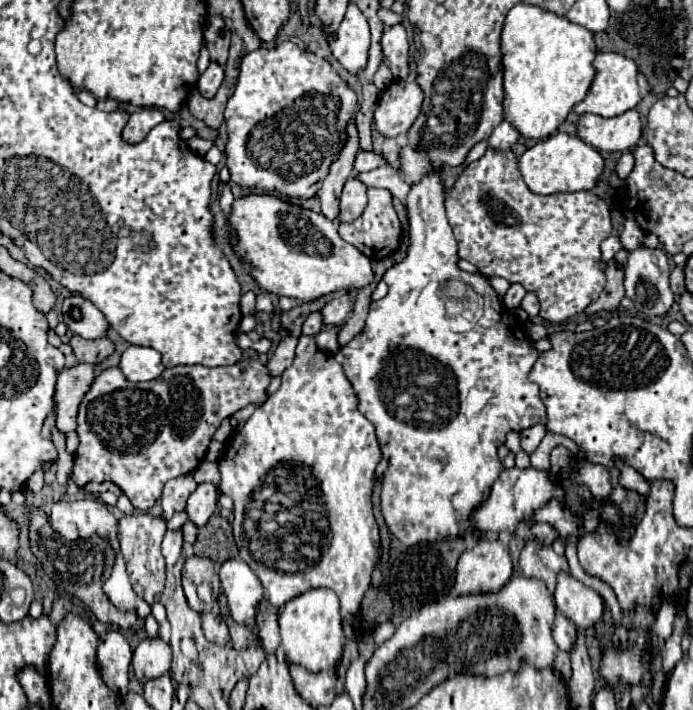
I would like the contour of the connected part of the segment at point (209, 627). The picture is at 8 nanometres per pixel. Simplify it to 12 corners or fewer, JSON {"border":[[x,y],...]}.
{"border":[[203,614],[203,634],[209,642],[229,642],[227,624],[215,614]]}

